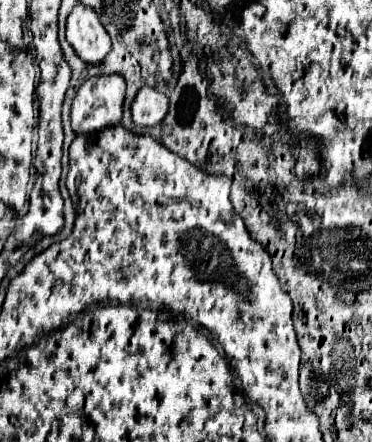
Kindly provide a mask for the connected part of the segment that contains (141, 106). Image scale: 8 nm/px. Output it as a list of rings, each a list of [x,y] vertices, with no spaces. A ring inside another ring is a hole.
[[[142,87],[130,107],[132,123],[138,127],[152,127],[162,123],[168,111],[168,97],[154,87]]]

